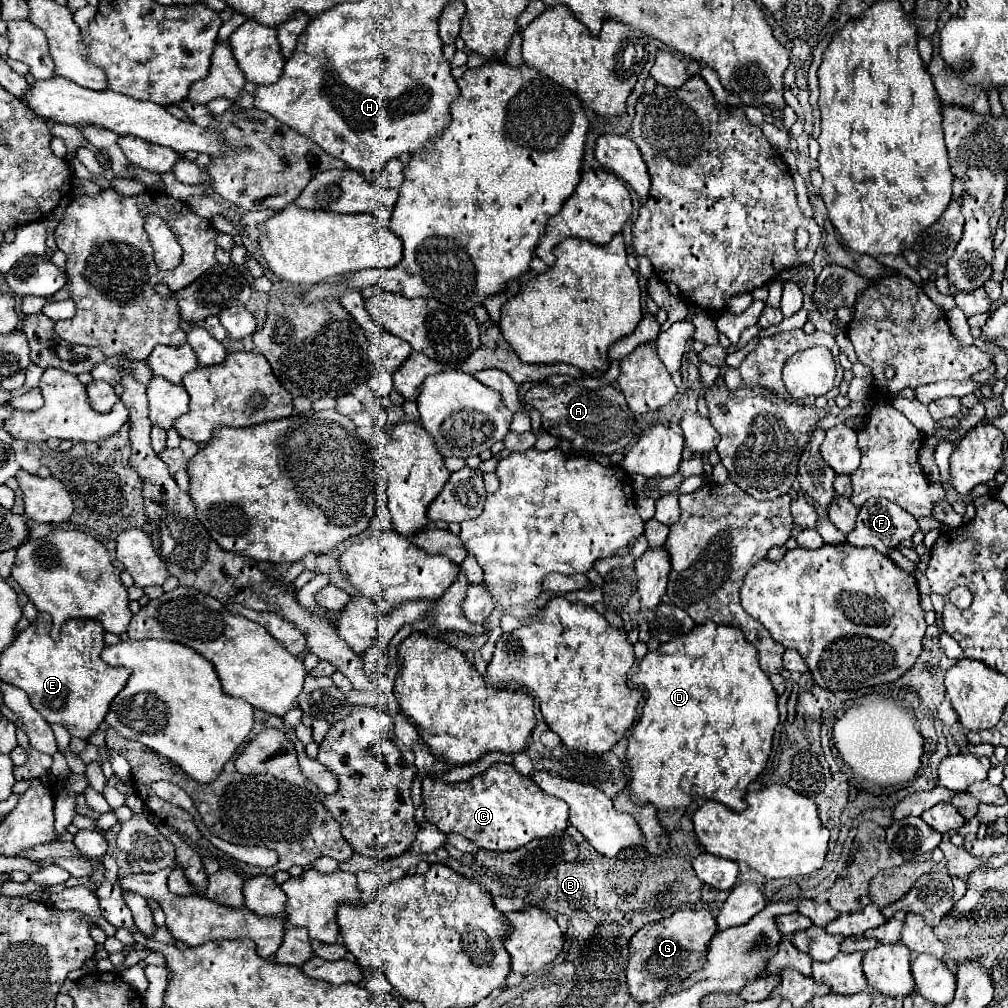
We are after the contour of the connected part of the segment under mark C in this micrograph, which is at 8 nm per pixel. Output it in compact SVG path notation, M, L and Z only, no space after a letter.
M495 763L485 773L473 777L467 783L445 783L441 779L423 779L423 807L427 823L435 825L441 833L459 833L473 841L479 849L487 851L515 851L525 847L533 839L549 837L555 833L563 833L567 829L567 811L569 807L555 797L545 795L531 777L525 777L507 763Z

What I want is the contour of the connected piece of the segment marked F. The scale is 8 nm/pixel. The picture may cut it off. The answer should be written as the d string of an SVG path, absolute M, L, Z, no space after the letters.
M869 499L857 515L855 529L847 535L847 543L855 547L875 547L889 555L905 539L919 531L919 523L899 505L887 499Z

